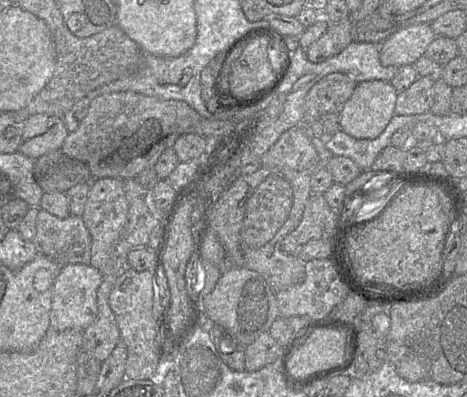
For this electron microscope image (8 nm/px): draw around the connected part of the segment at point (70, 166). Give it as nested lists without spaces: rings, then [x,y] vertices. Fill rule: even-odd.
[[[60,149],[35,160],[34,178],[45,193],[66,193],[77,184],[93,180],[84,162],[68,157]]]

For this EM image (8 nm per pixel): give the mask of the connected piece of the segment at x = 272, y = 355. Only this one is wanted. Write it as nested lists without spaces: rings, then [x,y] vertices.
[[[268,331],[260,334],[251,344],[245,347],[244,368],[246,371],[257,371],[265,365],[272,364],[280,358],[280,346]]]

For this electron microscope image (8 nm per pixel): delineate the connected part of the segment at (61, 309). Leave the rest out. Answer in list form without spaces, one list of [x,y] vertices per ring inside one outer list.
[[[86,264],[62,266],[54,283],[50,310],[50,327],[58,331],[85,330],[97,319],[97,291],[103,276],[96,268]]]

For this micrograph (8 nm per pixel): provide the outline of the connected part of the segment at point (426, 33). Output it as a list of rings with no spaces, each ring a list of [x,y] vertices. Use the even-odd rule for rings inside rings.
[[[429,23],[401,26],[380,44],[380,63],[396,68],[414,65],[436,36]]]

